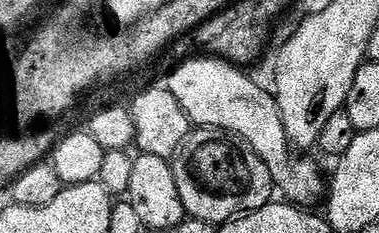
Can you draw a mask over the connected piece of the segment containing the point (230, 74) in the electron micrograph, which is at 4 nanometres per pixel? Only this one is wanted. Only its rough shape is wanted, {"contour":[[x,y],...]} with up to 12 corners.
{"contour":[[206,54],[165,87],[192,125],[234,132],[296,206],[325,172],[289,147],[274,95]]}

